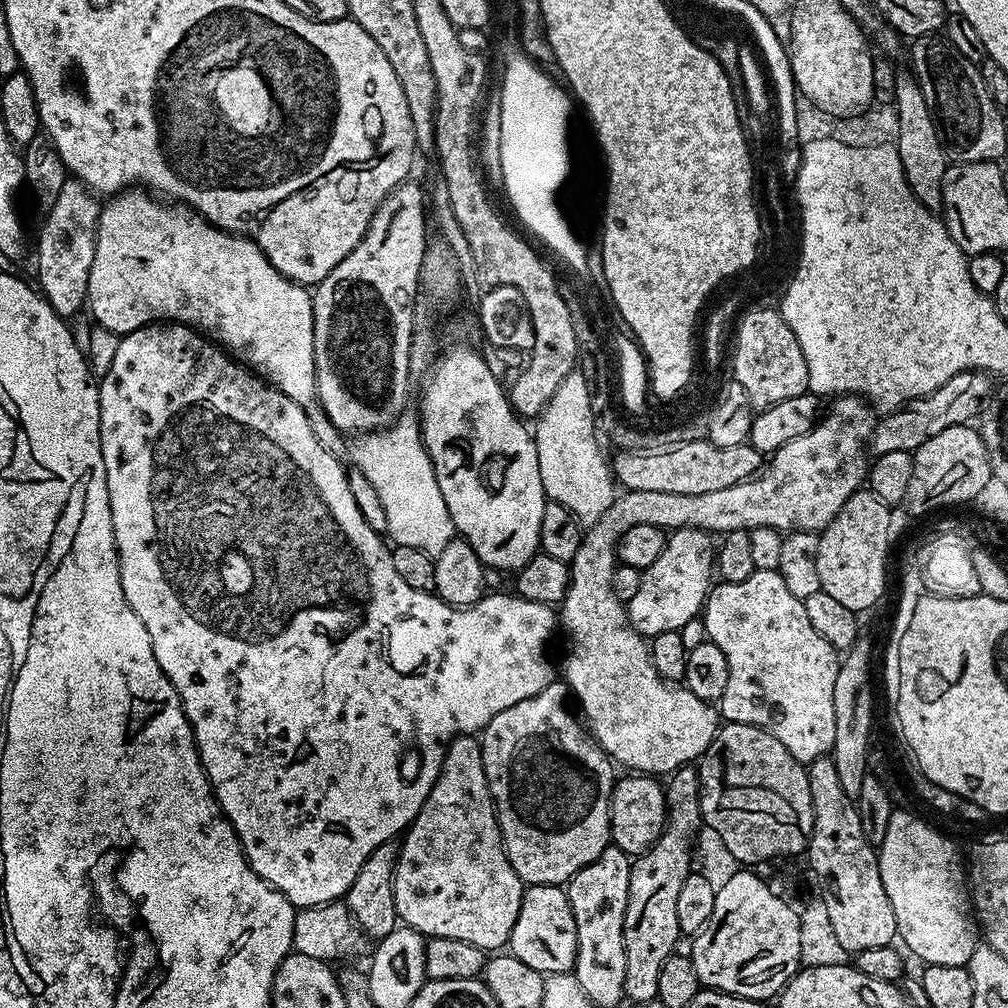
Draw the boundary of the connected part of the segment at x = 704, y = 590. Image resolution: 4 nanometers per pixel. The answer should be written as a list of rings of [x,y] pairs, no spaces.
[[[676,528],[667,537],[662,554],[654,558],[650,567],[643,569],[638,591],[634,593],[634,598],[626,602],[628,622],[638,635],[651,638],[667,632],[679,632],[680,628],[686,626],[686,622],[701,615],[714,580],[714,561],[718,556],[717,545],[712,545],[712,540],[713,537],[702,528]]]

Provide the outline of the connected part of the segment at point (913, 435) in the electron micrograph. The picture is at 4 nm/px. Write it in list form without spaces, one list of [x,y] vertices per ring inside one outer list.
[[[960,372],[930,395],[919,396],[916,400],[908,401],[904,407],[897,408],[895,412],[881,415],[876,421],[876,429],[872,435],[871,455],[878,457],[891,454],[893,450],[913,453],[918,446],[922,446],[922,442],[934,438],[934,434],[942,434],[942,430],[947,428],[975,421],[990,396],[988,380],[990,376],[987,372]]]

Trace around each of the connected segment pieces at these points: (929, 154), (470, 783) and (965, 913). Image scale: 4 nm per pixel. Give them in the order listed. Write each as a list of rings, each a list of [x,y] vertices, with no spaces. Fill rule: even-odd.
[[[897,73],[892,99],[896,106],[897,138],[894,138],[894,145],[899,151],[899,160],[902,162],[907,182],[913,194],[924,205],[933,210],[939,209],[942,206],[941,186],[945,180],[948,155],[935,120],[926,106],[925,95],[911,73]]]
[[[475,735],[457,736],[447,748],[444,749],[444,761],[440,767],[438,778],[418,814],[408,825],[399,841],[400,853],[396,859],[396,869],[394,870],[394,906],[401,925],[412,928],[425,938],[458,938],[458,942],[470,942],[470,946],[478,946],[485,950],[500,950],[509,943],[514,930],[514,922],[518,922],[518,910],[522,906],[524,897],[525,883],[518,878],[514,866],[510,866],[508,856],[504,853],[504,839],[500,837],[500,823],[496,820],[496,808],[492,805],[492,795],[486,782],[486,770],[482,766],[482,750],[480,749],[479,739]]]
[[[896,810],[886,826],[886,838],[878,845],[878,859],[899,939],[925,965],[967,965],[978,946],[978,921],[959,850],[926,821]]]

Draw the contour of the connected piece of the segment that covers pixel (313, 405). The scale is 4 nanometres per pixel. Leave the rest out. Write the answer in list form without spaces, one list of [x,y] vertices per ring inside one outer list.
[[[144,190],[117,192],[109,200],[112,201],[100,210],[94,266],[90,266],[88,279],[86,308],[91,319],[118,338],[157,322],[175,322],[196,329],[260,379],[286,394],[290,402],[298,402],[310,422],[310,430],[314,430],[314,438],[330,454],[347,457],[350,444],[344,441],[347,440],[345,433],[330,422],[316,399],[312,292],[282,275],[254,241],[217,228],[183,202],[165,202]]]

